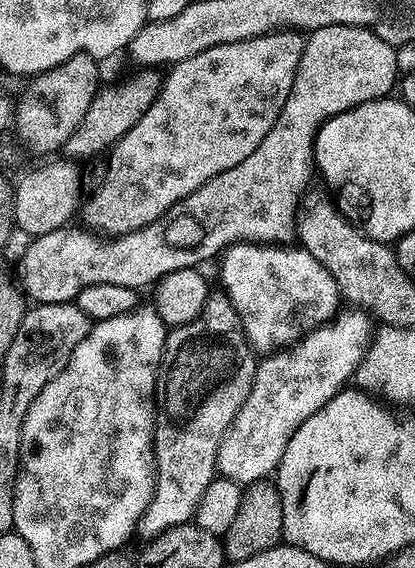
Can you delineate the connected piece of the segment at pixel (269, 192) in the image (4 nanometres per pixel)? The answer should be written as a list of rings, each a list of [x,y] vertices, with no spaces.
[[[328,25],[312,30],[305,37],[305,50],[295,71],[295,83],[291,83],[291,95],[287,95],[287,103],[283,103],[279,119],[275,119],[275,127],[263,135],[263,143],[259,143],[259,147],[255,147],[255,151],[251,151],[243,163],[235,163],[231,171],[223,171],[223,175],[215,175],[215,179],[191,191],[187,199],[175,203],[175,207],[155,219],[155,223],[135,233],[125,233],[122,237],[105,241],[103,245],[90,232],[74,227],[47,231],[47,235],[32,238],[29,246],[22,251],[21,262],[17,265],[20,292],[30,302],[39,305],[63,305],[76,302],[79,291],[83,291],[83,287],[91,287],[91,283],[115,283],[119,287],[141,291],[144,285],[156,286],[171,271],[192,269],[200,266],[200,261],[209,261],[213,256],[214,260],[230,245],[292,242],[289,240],[294,240],[297,232],[297,210],[310,188],[309,176],[315,173],[313,144],[321,124],[343,111],[351,111],[368,101],[390,96],[398,81],[397,50],[379,39],[372,28],[363,25]]]

